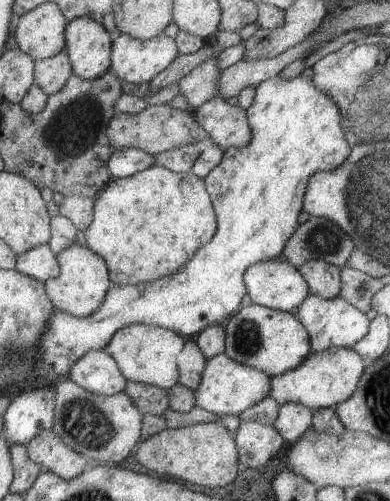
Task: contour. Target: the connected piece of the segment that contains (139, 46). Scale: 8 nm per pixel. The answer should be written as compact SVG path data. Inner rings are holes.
M164 33L157 34L150 40L139 41L127 34L111 35L110 71L122 83L139 85L150 82L159 72L162 72L178 56L176 43Z

